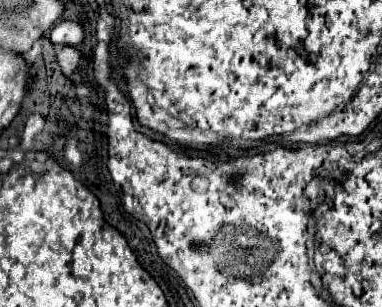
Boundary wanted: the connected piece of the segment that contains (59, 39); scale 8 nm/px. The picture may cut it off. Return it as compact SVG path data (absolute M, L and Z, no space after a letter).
M59 22L49 34L51 44L55 46L77 46L83 40L83 28L77 22Z

